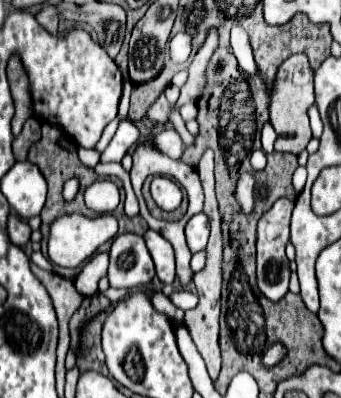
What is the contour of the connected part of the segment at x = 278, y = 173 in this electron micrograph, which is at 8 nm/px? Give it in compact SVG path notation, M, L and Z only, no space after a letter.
M274 151L266 157L268 157L268 165L262 171L262 183L268 185L268 197L266 197L268 207L280 197L296 199L296 191L292 187L292 173L298 167L296 155Z

